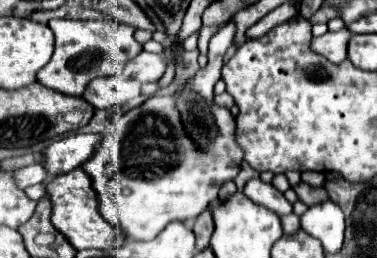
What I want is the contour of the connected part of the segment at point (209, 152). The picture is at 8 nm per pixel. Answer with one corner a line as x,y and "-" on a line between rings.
230,20
218,34
212,36
210,48
208,48
208,64
200,68
194,78
188,80
186,88
194,94
198,94
212,112
214,124
216,124
216,138
210,140
204,148
200,148
188,134
182,116
176,108
178,96
152,96
138,108
132,108
118,116
108,130
104,130
100,136
100,142
94,148
94,154
82,164
82,168
92,176
92,186
98,192
100,198
100,214
112,224
124,230
126,238
130,240
152,240
160,230
164,230
170,222
184,222
196,218
200,212
204,212
218,196
218,188
234,180
242,168
244,162
244,150
236,140
236,120
230,114
228,108
220,108
214,102
214,84
220,80
220,68
222,68
222,56
226,48
230,46
234,38
234,22

